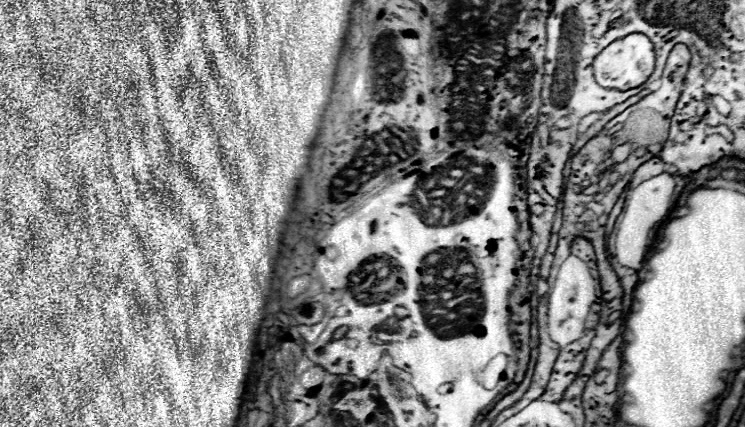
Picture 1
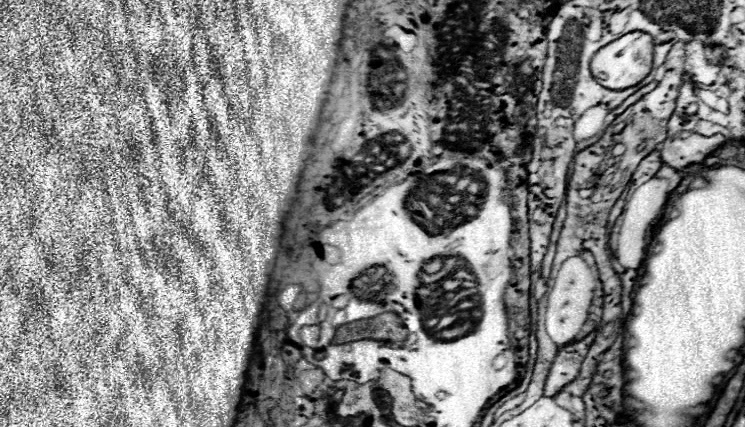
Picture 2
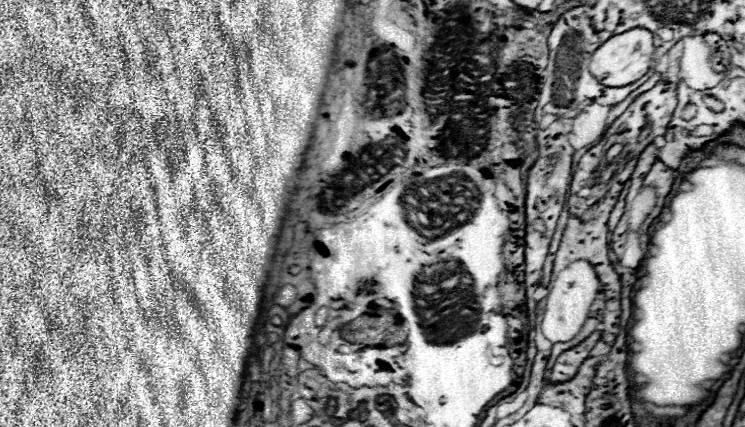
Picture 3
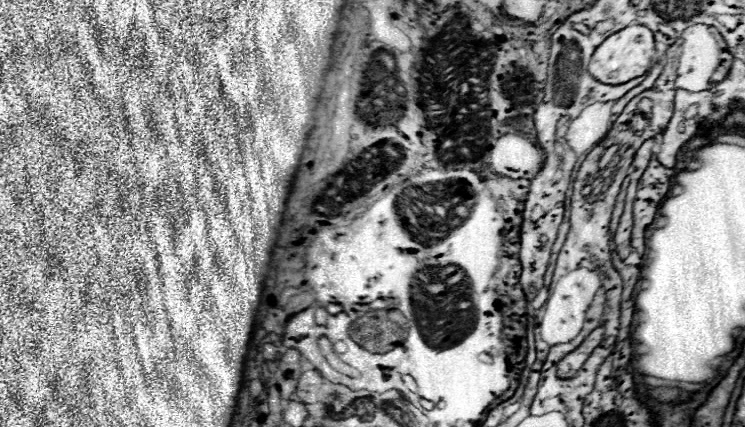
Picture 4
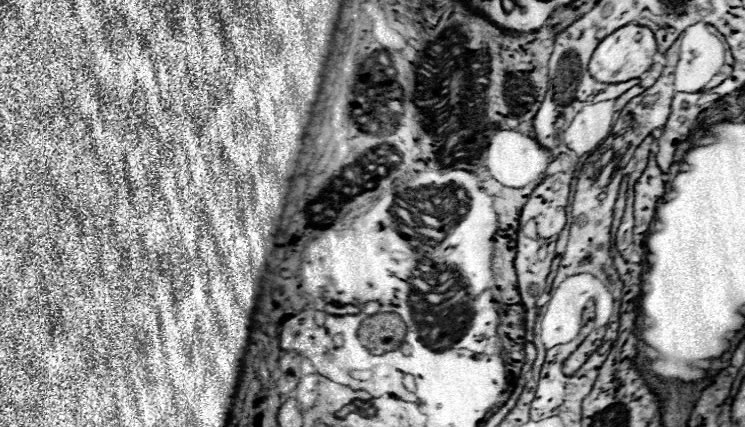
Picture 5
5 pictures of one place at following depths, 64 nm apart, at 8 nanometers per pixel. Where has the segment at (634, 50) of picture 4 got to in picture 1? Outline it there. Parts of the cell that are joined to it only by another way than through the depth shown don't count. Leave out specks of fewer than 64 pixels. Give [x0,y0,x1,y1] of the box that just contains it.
[592,34,654,90]

